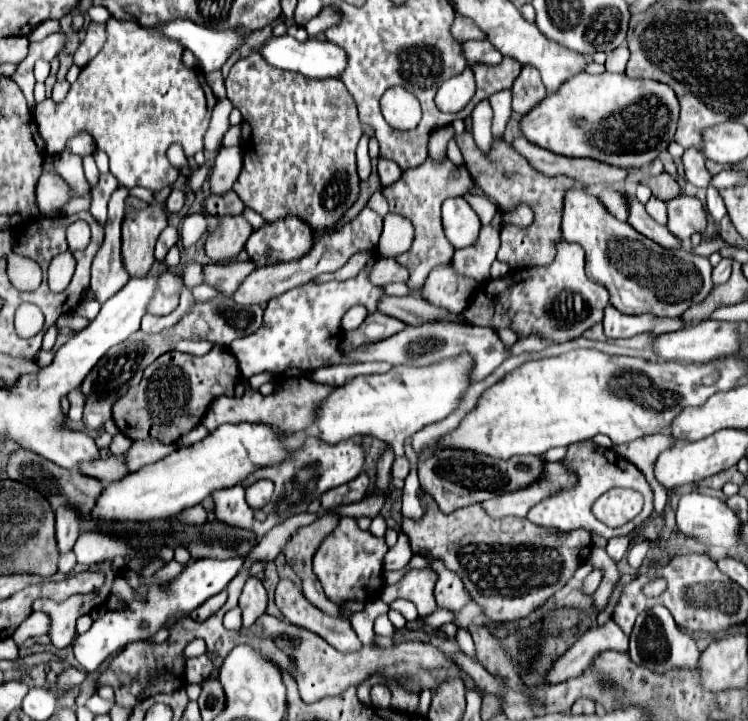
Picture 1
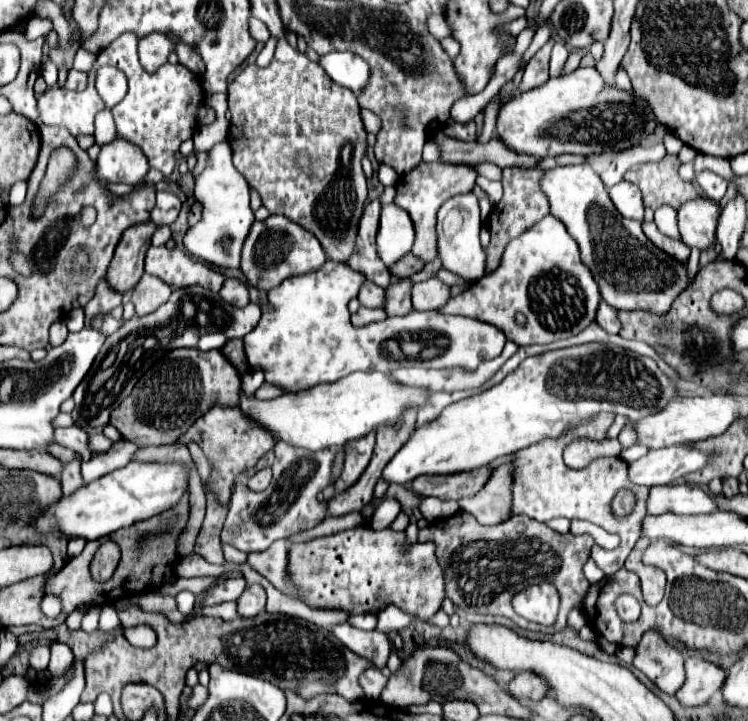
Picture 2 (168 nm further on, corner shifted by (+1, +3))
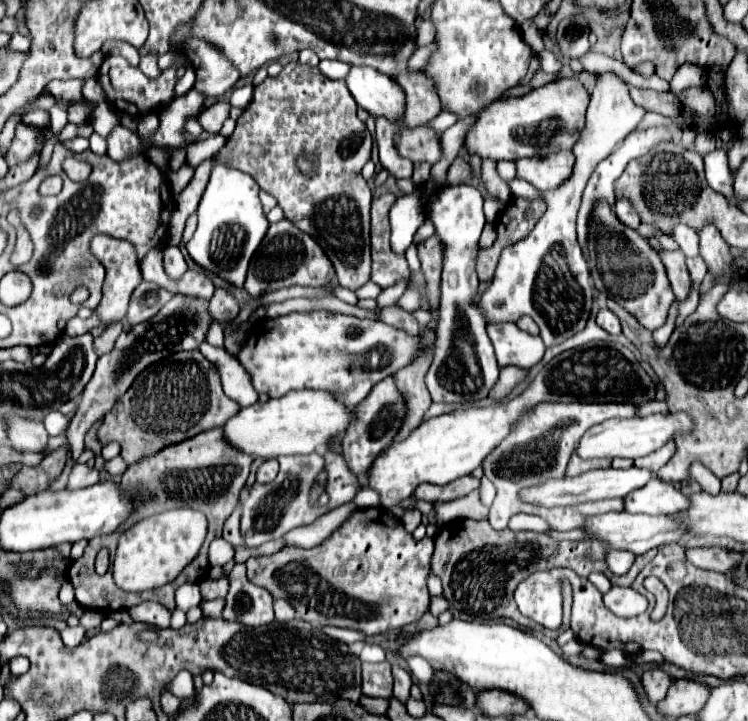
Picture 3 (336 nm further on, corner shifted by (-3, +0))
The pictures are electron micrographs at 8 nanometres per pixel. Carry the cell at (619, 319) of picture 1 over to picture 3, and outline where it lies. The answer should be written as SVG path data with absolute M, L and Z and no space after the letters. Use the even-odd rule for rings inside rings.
M603 308L603 310L599 310L599 314L597 314L597 324L603 328L603 330L607 330L609 334L621 334L621 324L619 324L619 318L609 310L609 308Z

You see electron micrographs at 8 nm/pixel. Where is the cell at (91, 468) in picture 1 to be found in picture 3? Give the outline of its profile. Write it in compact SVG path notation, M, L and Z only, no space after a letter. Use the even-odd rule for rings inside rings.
M13 420L9 424L9 444L19 450L49 452L49 434L43 424L29 424L29 420Z

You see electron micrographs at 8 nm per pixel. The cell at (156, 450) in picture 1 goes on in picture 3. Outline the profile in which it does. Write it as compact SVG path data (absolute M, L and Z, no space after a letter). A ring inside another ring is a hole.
M75 464L73 470L71 470L67 488L69 488L69 490L87 488L87 486L97 484L99 480L101 480L101 470L97 470L97 468L89 468L87 464Z

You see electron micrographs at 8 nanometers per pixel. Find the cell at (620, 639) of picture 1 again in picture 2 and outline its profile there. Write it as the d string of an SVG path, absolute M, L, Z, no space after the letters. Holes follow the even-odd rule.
M517 673L513 677L513 681L509 683L509 693L515 697L515 699L533 699L533 701L539 701L547 695L547 685L541 677L535 677L533 673Z

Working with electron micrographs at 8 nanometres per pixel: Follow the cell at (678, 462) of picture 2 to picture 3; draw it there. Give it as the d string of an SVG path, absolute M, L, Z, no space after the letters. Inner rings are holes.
M631 466L627 470L615 470L615 468L607 468L607 470L589 470L581 476L575 478L565 478L565 480L547 480L545 484L537 486L537 488L527 488L521 496L523 500L535 502L535 504L545 504L545 506L565 506L565 504L579 504L579 502L589 502L589 500L601 500L601 498L617 498L617 496L627 496L629 492L643 488L649 480L657 478L657 474L649 468L637 468Z

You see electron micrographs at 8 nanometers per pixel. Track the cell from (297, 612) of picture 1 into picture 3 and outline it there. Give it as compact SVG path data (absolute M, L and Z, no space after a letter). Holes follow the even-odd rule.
M393 664L391 672L393 672L393 680L395 680L393 696L397 696L401 702L405 702L407 696L409 696L409 688L411 688L411 674L397 664Z

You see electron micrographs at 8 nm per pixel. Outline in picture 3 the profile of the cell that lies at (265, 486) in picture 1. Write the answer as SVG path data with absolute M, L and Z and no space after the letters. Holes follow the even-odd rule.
M267 460L267 462L263 462L263 464L259 466L259 470L257 470L257 482L259 482L259 484L269 484L269 482L275 480L277 472L279 472L277 460Z

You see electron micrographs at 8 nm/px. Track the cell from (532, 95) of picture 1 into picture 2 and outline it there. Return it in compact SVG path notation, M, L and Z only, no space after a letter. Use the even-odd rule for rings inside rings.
M549 39L533 57L531 61L527 63L525 67L525 73L523 73L523 81L519 85L519 93L521 91L529 91L537 85L543 85L547 79L549 79L549 53L553 49L553 43L555 39Z

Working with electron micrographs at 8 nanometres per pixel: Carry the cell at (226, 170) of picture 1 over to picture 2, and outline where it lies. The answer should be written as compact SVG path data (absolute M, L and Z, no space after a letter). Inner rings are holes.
M227 141L217 143L213 149L207 151L207 165L203 173L195 179L195 199L203 205L203 213L199 223L191 227L183 237L185 249L211 265L237 269L245 237L249 235L255 215L249 207L249 183L233 167L231 147Z

